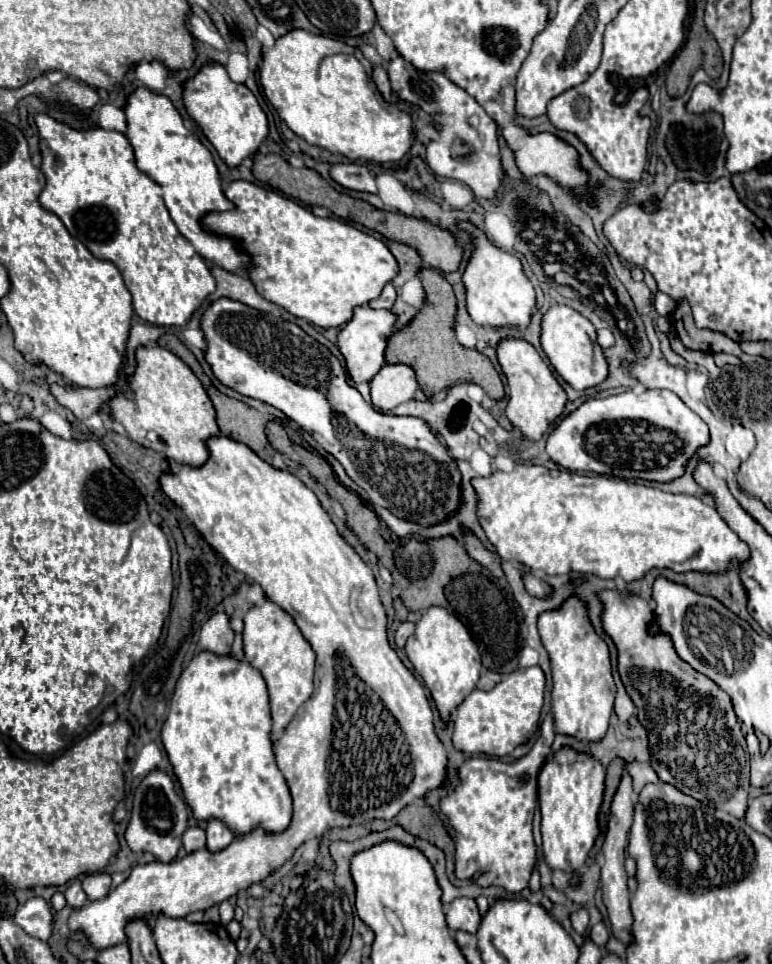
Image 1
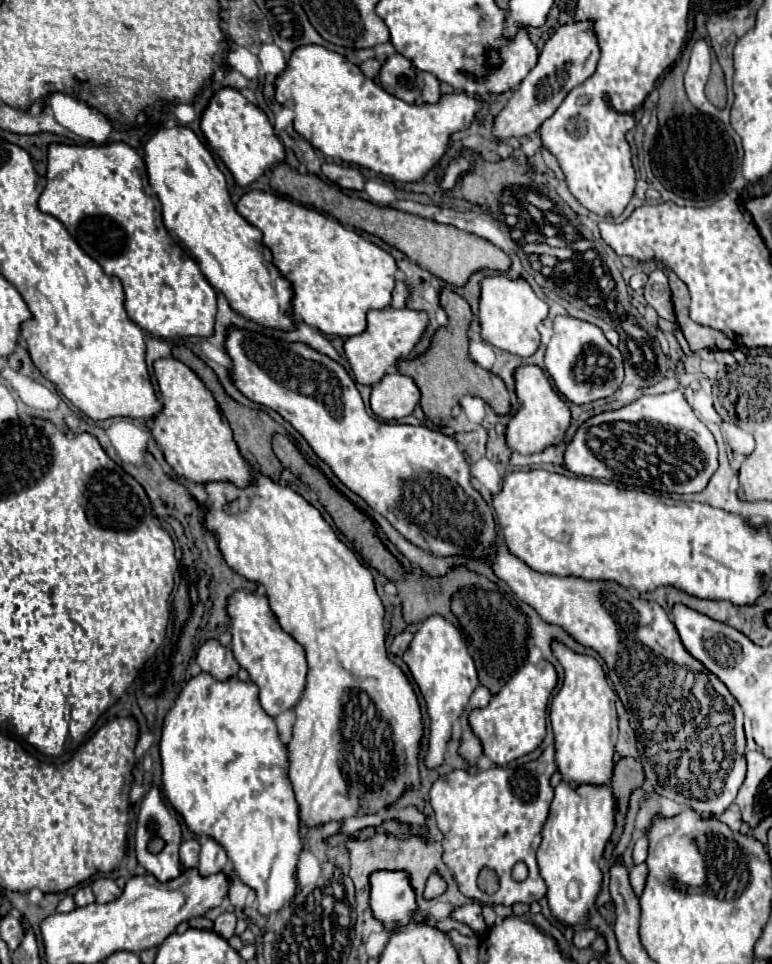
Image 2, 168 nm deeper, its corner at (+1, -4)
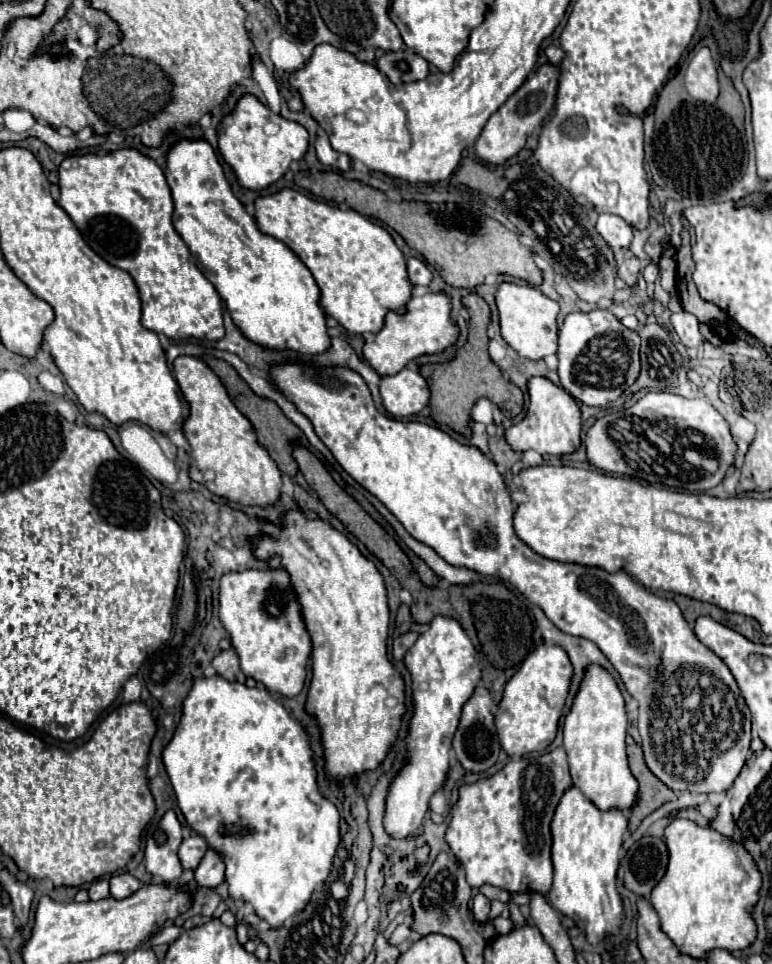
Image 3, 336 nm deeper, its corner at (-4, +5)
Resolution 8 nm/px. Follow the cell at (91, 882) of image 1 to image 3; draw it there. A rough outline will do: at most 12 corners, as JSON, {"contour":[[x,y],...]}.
{"contour":[[129,873],[111,877],[111,895],[125,899],[145,883]]}

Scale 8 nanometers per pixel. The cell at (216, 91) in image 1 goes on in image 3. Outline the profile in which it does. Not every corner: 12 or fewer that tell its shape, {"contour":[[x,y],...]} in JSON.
{"contour":[[245,95],[219,129],[241,187],[261,191],[305,157],[303,125]]}

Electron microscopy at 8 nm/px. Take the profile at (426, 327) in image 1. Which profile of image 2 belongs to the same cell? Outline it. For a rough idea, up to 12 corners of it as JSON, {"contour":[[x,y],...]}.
{"contour":[[442,288],[448,326],[424,356],[398,372],[422,392],[420,406],[446,426],[464,394],[508,414],[502,378],[468,356],[468,302]]}

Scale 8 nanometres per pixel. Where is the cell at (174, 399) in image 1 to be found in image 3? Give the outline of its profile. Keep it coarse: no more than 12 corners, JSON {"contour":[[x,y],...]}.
{"contour":[[175,359],[191,479],[269,507],[281,471],[219,377]]}

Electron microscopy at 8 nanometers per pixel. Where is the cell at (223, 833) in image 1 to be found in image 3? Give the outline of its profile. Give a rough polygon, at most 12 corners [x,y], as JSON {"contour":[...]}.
{"contour":[[209,849],[195,881],[203,889],[215,889],[225,879],[223,859]]}

